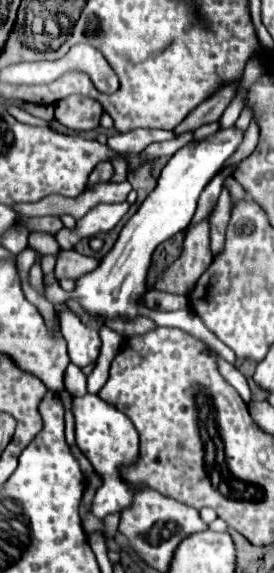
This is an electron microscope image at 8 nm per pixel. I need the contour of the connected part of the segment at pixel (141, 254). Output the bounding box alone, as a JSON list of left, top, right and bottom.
[45,126,245,364]

